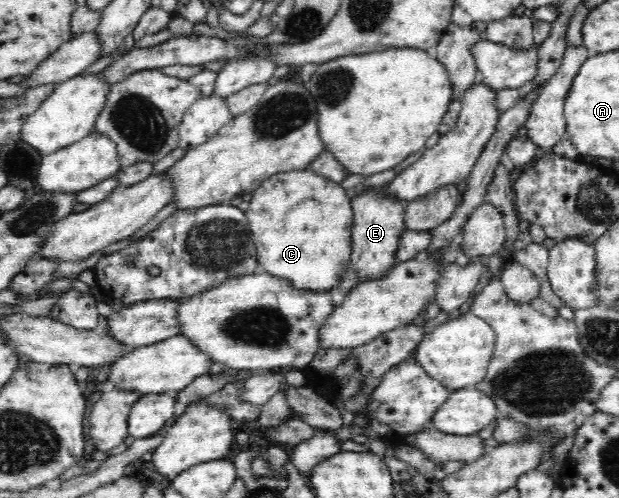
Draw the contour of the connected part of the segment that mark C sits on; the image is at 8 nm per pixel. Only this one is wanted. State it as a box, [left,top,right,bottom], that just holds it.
[245,168,354,293]

